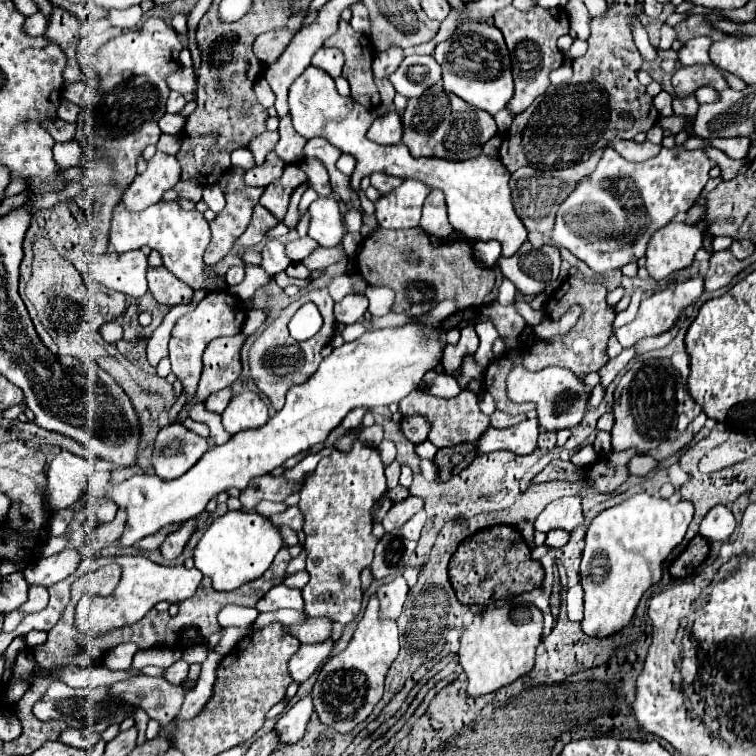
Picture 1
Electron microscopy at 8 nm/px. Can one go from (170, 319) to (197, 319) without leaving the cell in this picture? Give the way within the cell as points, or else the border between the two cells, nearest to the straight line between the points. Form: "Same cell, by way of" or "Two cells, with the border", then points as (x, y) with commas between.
Two cells, with the border (168, 355), (168, 344), (175, 323), (183, 315), (193, 311), (203, 300), (203, 297), (207, 295), (207, 292)

